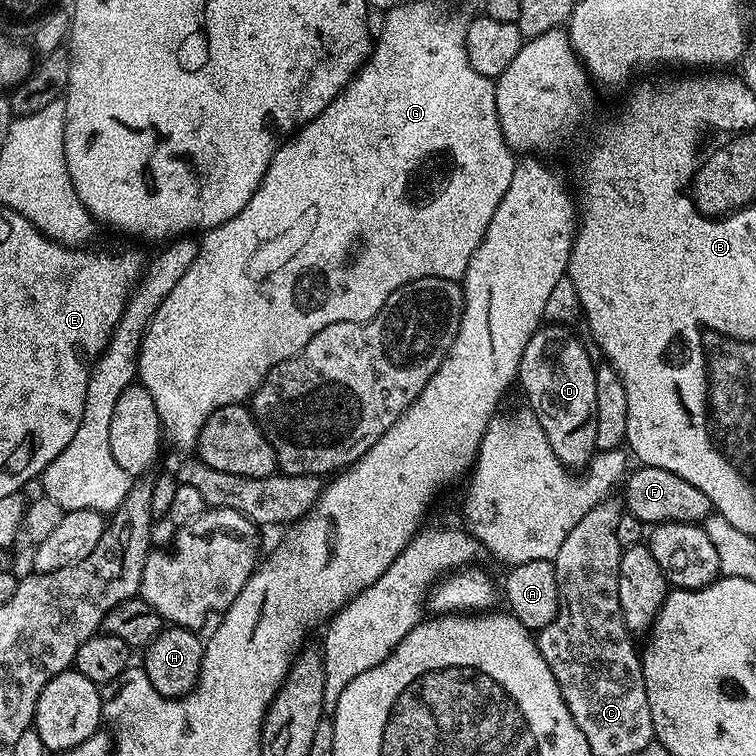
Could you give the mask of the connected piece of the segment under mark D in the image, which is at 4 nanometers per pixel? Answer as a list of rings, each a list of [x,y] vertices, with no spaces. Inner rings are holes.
[[[549,323],[533,331],[532,342],[524,345],[524,353],[518,362],[518,384],[524,387],[527,407],[538,418],[546,433],[546,442],[550,442],[550,450],[554,450],[558,462],[570,470],[584,470],[592,455],[598,452],[594,438],[594,378],[597,365],[584,349],[583,339],[579,335],[576,337],[571,330],[571,327],[562,324]]]

